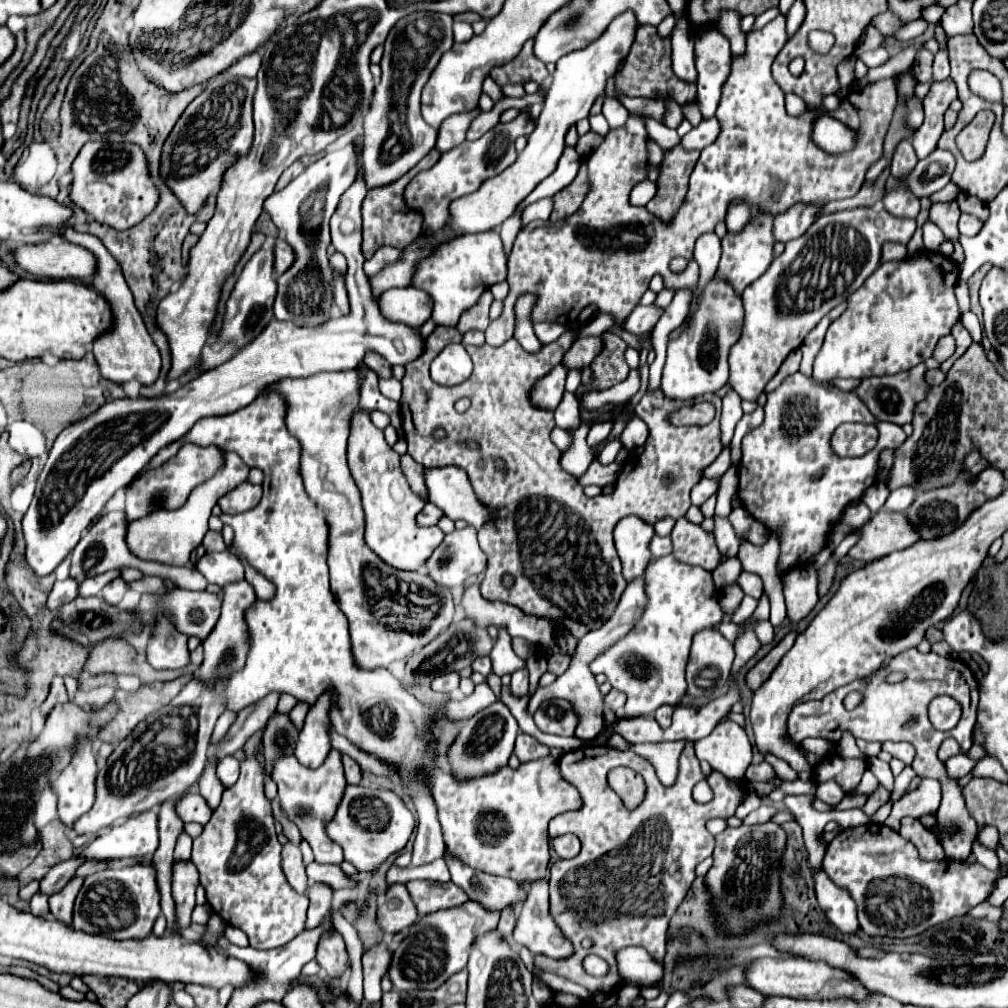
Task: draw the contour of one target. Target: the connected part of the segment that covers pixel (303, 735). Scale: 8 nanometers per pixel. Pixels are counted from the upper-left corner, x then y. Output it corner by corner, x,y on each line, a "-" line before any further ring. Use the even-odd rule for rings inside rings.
321,695
319,701
309,709
305,727
299,733
299,741
297,741
297,747
293,753
301,765
311,767
311,769
317,769
331,751
331,743
329,743
331,723
329,723
329,715
327,715
329,701
331,701
331,697

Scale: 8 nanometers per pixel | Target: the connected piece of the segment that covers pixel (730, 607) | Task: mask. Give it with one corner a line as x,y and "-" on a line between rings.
737,583
725,587
725,589
719,593
719,603
721,603
723,611
727,611
727,613
735,611
735,609
739,607
741,599
743,599
743,591
741,591
741,587
739,587

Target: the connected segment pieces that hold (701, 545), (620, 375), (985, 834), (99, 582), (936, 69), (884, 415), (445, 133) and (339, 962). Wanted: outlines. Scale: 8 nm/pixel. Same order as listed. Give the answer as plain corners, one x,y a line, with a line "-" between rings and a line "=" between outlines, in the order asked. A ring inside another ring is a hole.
681,517
675,523
671,539
675,539
673,557
677,561
703,567
705,571
717,569
719,551
715,545
715,537
713,533
705,533
701,525
693,525
685,517
=
603,333
603,339
605,339
605,349
591,364
595,381
591,385
581,383
574,393
577,400
580,400
586,391
606,390
613,387
615,383
621,383
621,381
627,379
629,367
627,367
625,357
623,357
625,341
619,335
613,335
613,333
=
985,827
985,829
977,835
977,839
979,839
985,847
989,847
989,849
993,849
993,851
995,851
995,847
999,845
999,833
997,833
995,827
=
113,569
113,571
109,571
109,573
101,573
101,577
91,577
91,579
85,579
85,581
81,581
79,595
81,595
81,597
91,597
91,595
97,595
97,593
103,589
103,585
107,585
109,581
113,581
113,579
117,579
117,577
121,577
121,571
=
939,49
933,63
933,81
941,81
949,77
949,53
947,49
=
919,363
917,367
897,373
897,375
881,375
881,377
867,377
861,381
861,385
855,389
855,393
867,403
869,411
879,419
879,421
891,421
897,425
905,425
913,421
913,413
917,403
921,403
927,397
929,385
925,381
927,367
925,363
=
475,109
471,113
461,113
461,115
451,115
443,121
443,125
439,127
439,139
437,139
437,149
441,149
441,153
459,147
465,141
465,133
471,125
471,121
479,115
481,111
=
325,931
321,935
321,941
317,943
315,961
321,965
323,973
335,981
337,977
349,971
349,955
347,955
343,937
337,931

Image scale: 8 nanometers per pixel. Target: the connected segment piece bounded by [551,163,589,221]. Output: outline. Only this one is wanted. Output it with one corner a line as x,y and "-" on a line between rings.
583,163
581,169
579,169
579,175
575,177
575,181
569,187
561,189
553,197
555,205
553,205
551,221
561,221
561,219
573,215
581,207
581,203
583,203
587,193
589,193
589,179
587,179
587,167

